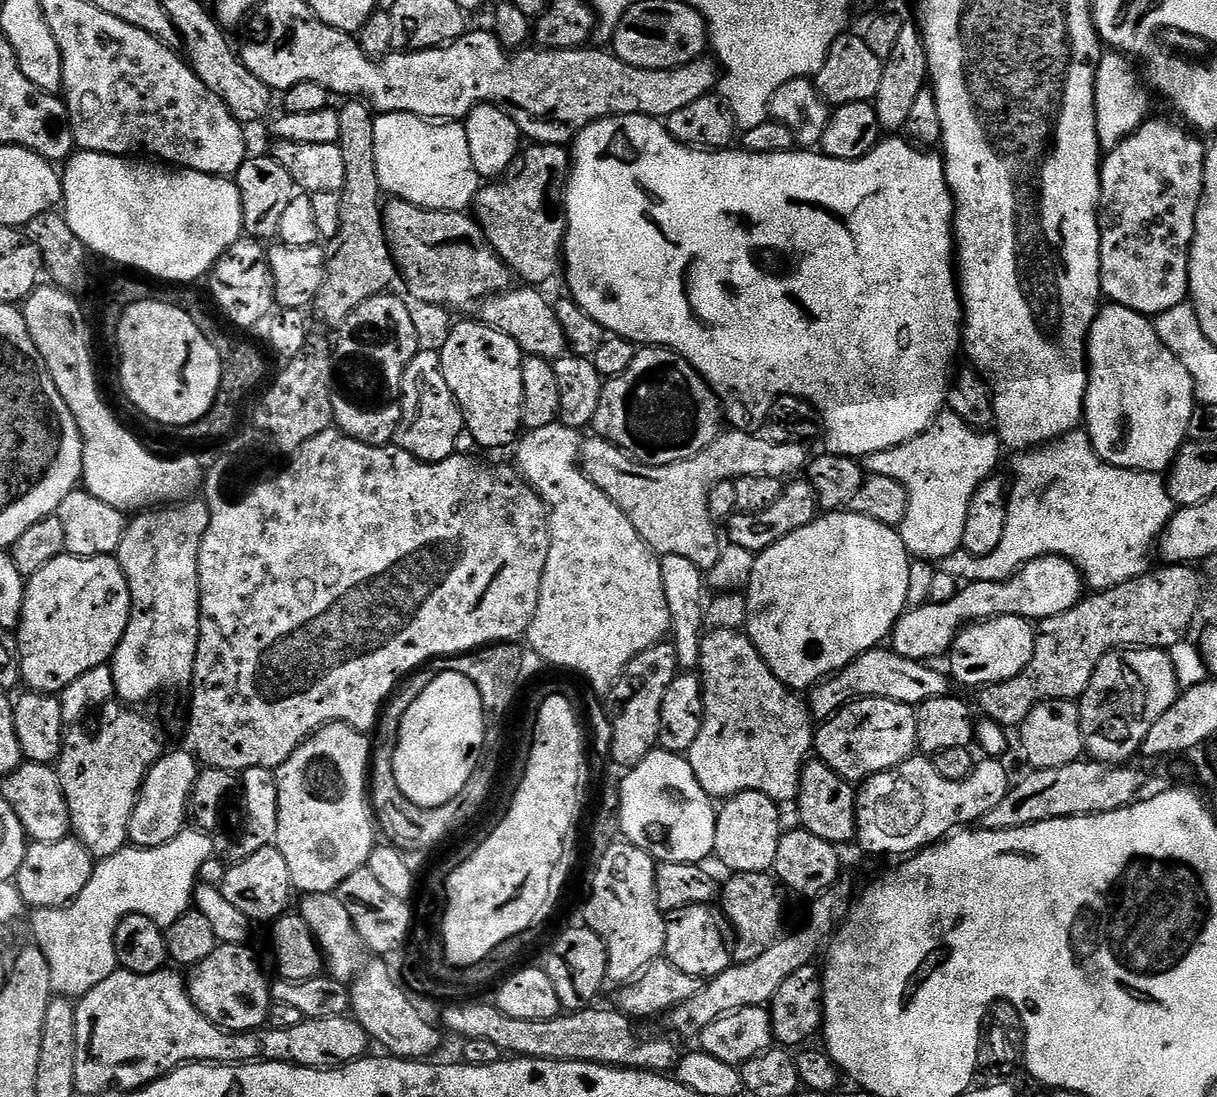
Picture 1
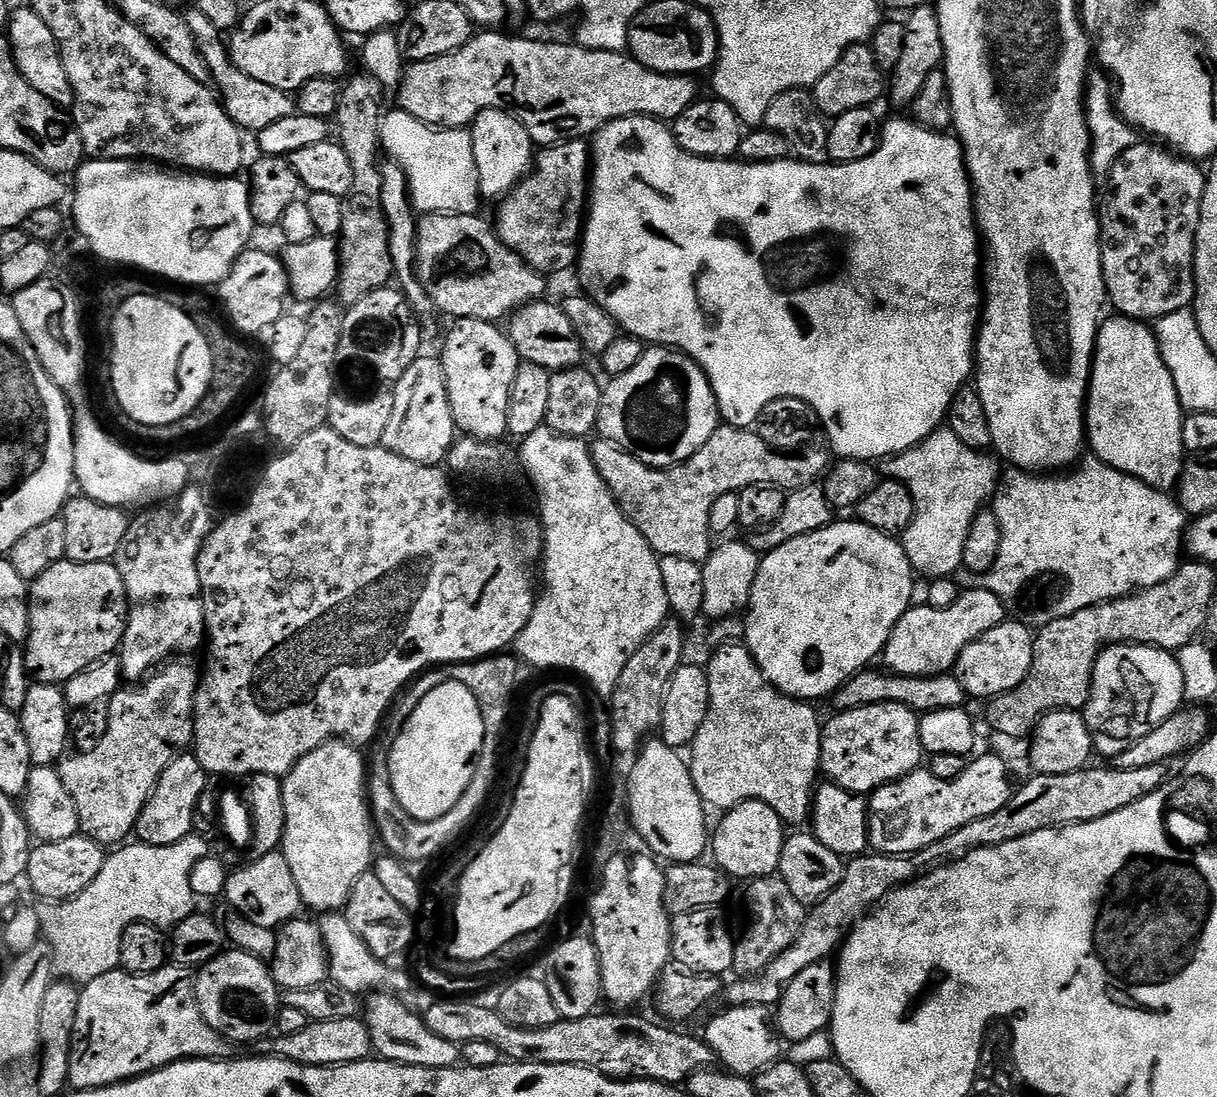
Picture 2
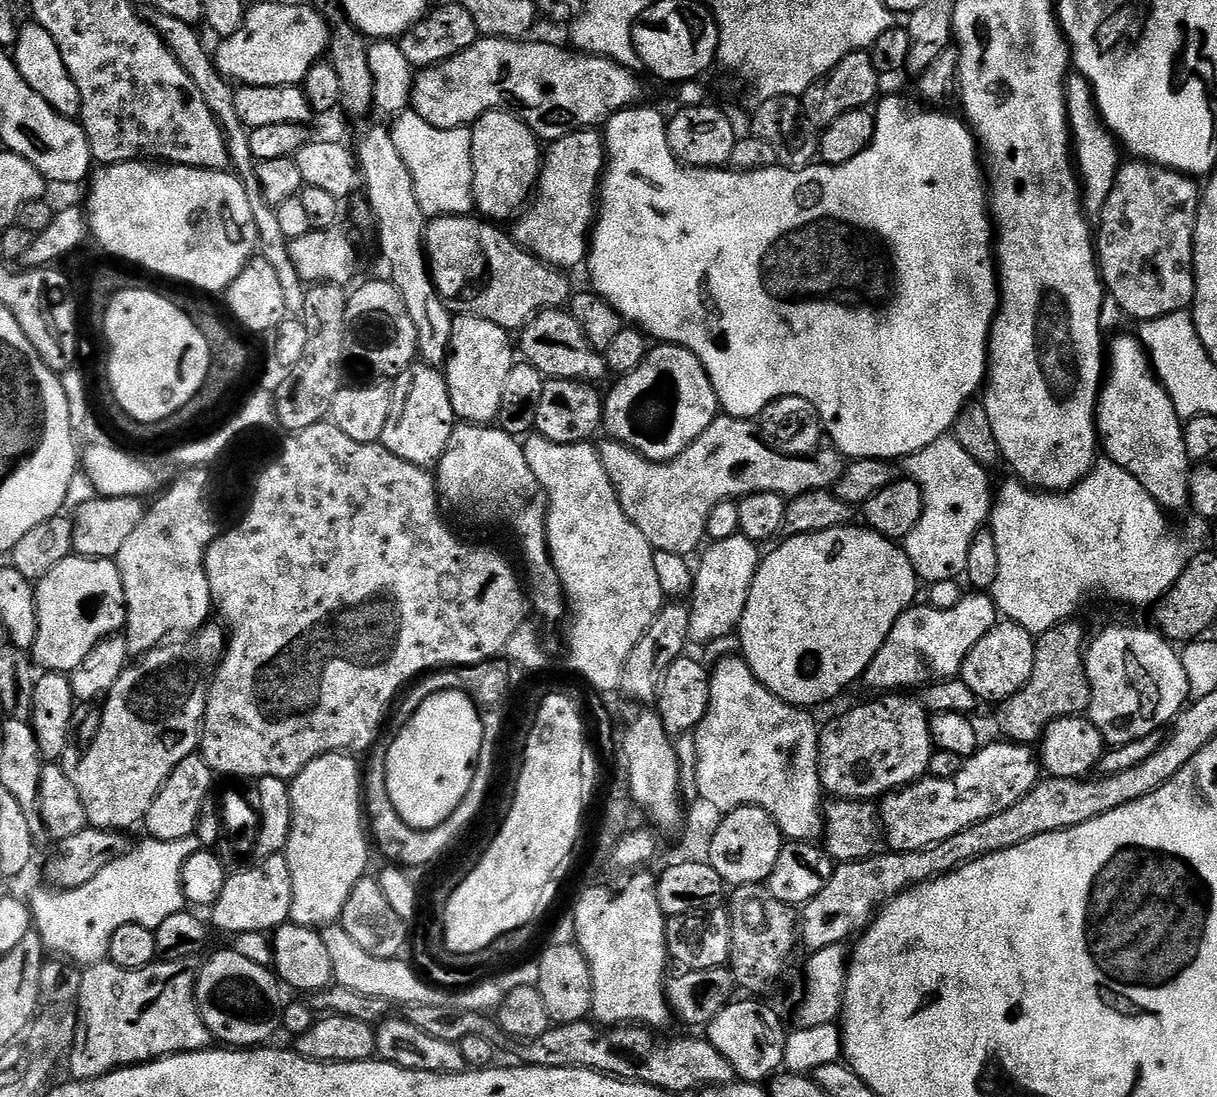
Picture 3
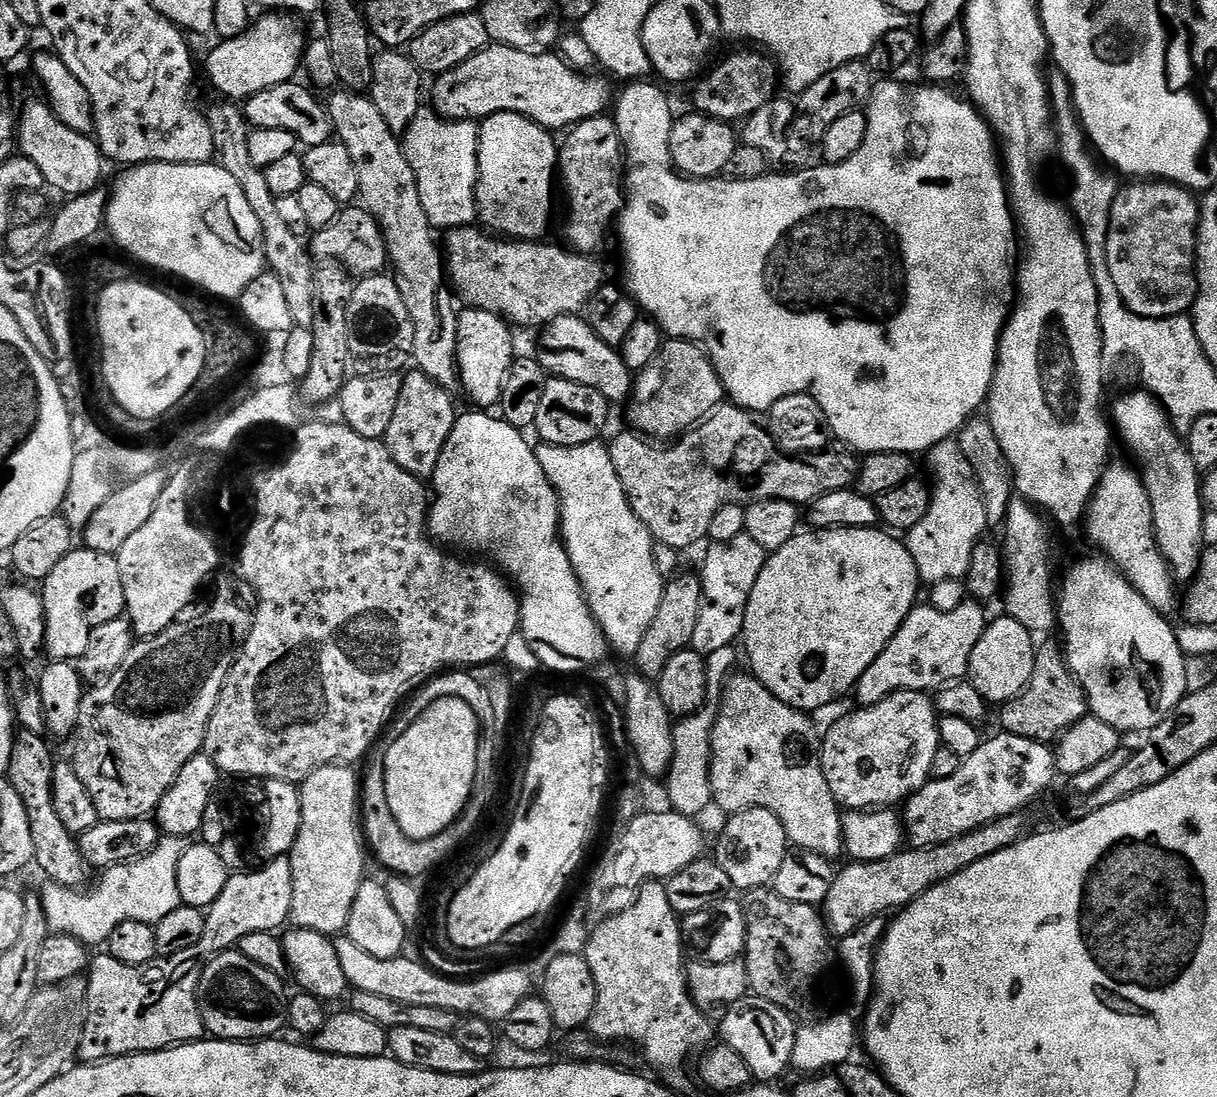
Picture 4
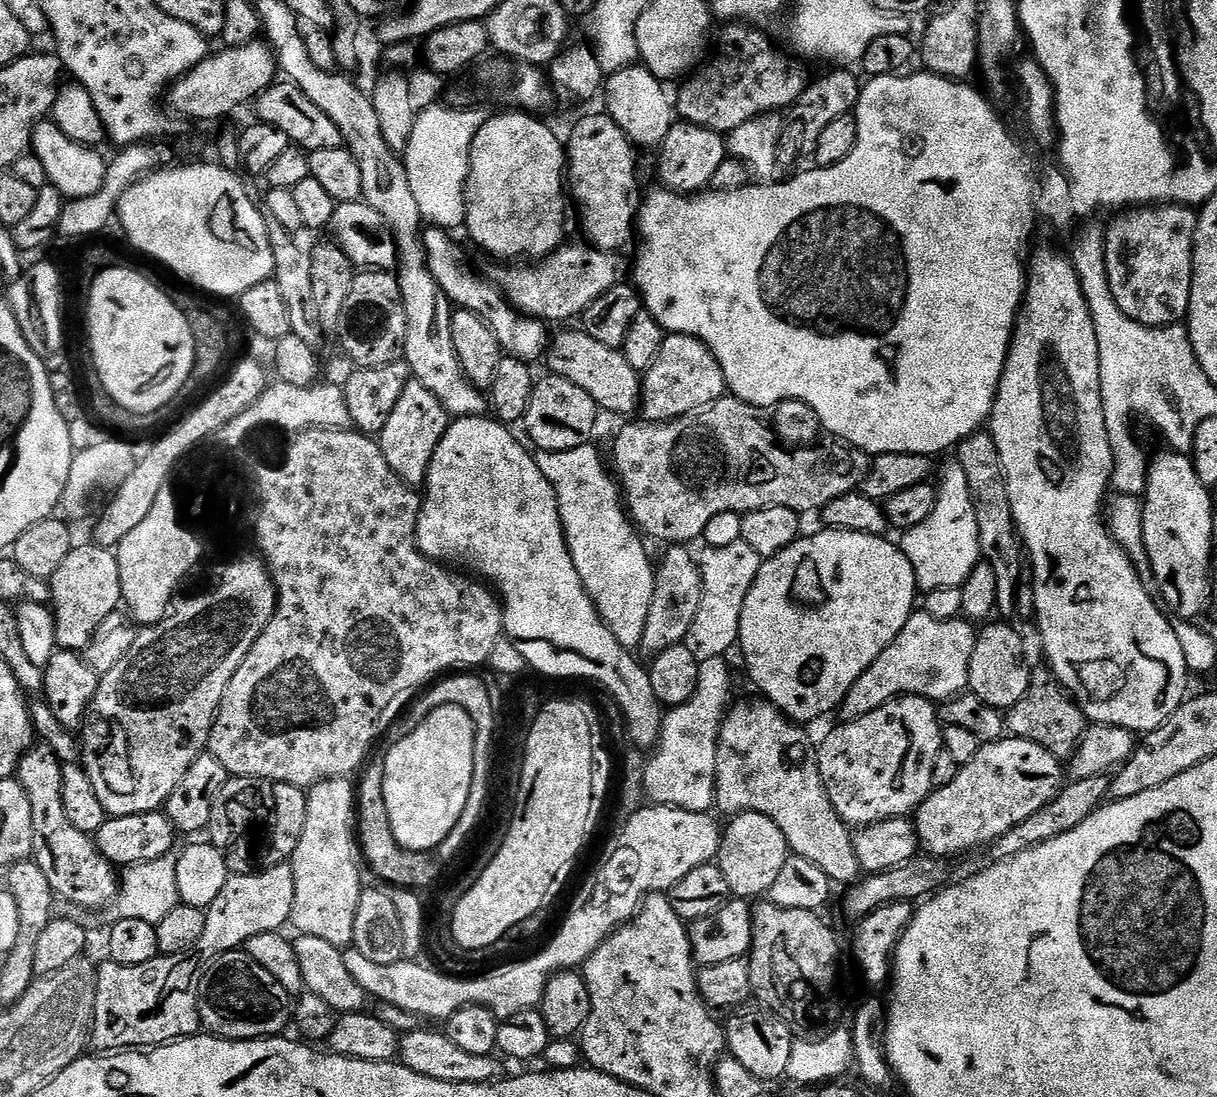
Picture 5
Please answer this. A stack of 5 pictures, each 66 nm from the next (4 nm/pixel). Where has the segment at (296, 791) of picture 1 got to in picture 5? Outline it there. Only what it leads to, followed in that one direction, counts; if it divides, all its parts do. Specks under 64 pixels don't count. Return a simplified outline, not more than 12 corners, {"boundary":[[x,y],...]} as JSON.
{"boundary":[[313,784],[290,861],[301,936],[343,950],[362,891],[356,788]]}

